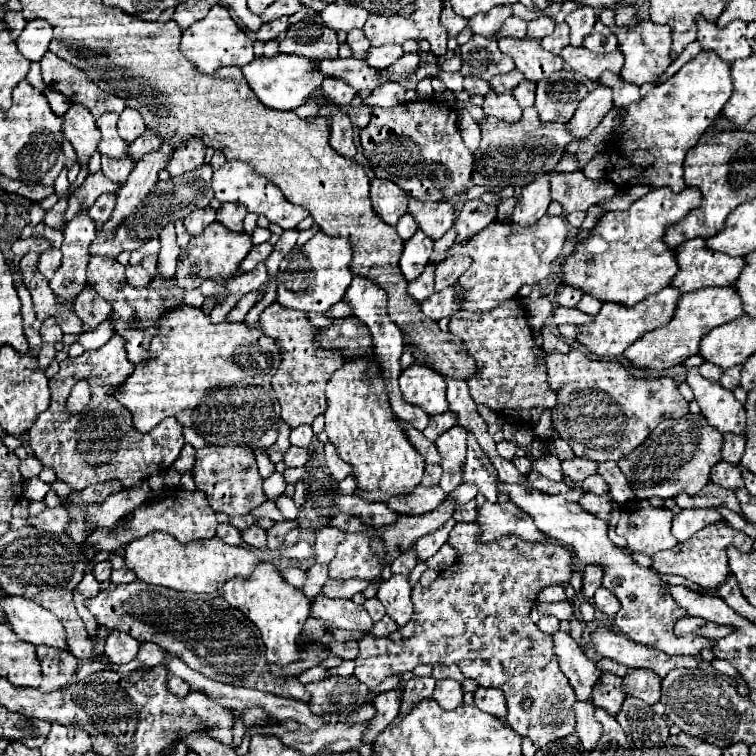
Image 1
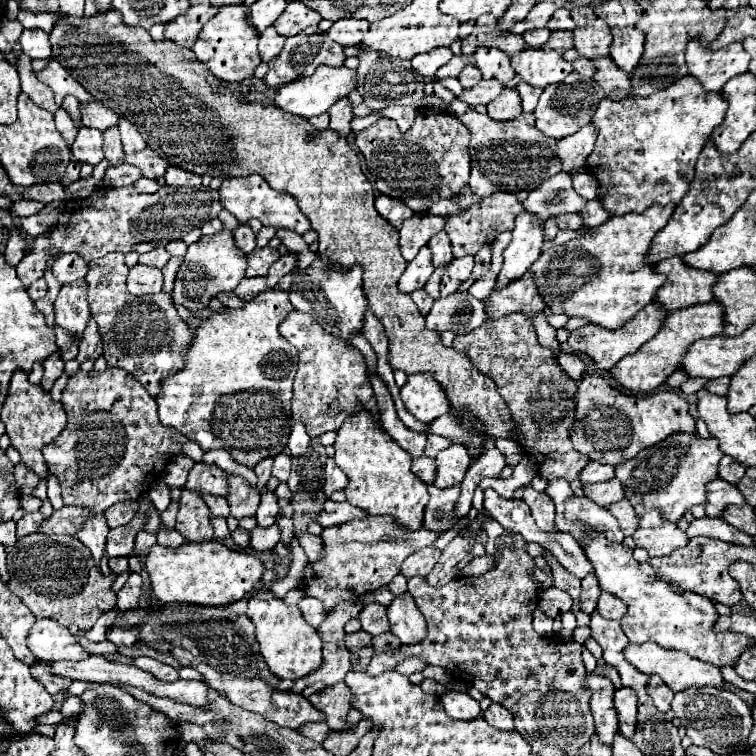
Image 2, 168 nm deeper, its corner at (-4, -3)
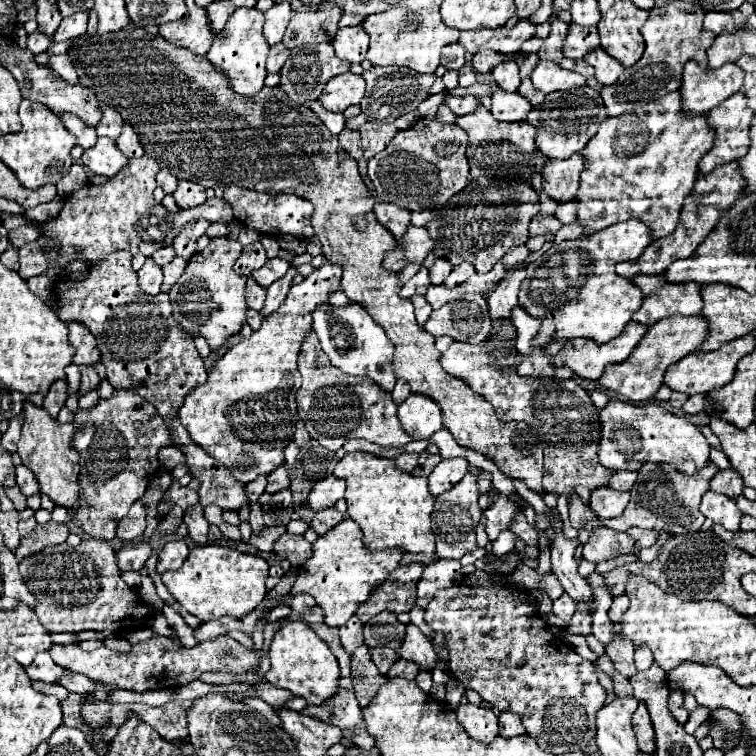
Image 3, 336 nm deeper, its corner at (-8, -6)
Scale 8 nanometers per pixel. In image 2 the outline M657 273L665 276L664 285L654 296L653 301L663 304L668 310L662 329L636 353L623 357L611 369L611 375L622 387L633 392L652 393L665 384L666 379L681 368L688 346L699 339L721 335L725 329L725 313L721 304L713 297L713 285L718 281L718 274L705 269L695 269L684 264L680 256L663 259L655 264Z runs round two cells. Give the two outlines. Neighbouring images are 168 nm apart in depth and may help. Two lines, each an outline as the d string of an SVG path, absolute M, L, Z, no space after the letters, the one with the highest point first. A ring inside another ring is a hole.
M680 256L659 261L655 270L663 273L665 283L660 286L653 301L663 304L668 312L714 300L713 285L718 281L718 274L690 267Z
M715 300L709 303L690 305L683 309L669 311L662 329L658 331L649 341L636 353L623 357L611 369L611 375L622 385L622 387L633 392L652 393L665 384L666 379L681 368L688 346L699 341L699 339L721 335L725 329L725 313L721 304Z

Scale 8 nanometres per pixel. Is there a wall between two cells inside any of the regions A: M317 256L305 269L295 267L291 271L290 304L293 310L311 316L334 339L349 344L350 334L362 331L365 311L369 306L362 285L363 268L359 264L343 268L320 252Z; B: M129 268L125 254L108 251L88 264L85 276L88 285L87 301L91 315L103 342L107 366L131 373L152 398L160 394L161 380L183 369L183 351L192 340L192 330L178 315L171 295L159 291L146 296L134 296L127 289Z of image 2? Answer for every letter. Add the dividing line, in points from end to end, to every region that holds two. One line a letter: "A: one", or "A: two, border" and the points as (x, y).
A: one
B: one

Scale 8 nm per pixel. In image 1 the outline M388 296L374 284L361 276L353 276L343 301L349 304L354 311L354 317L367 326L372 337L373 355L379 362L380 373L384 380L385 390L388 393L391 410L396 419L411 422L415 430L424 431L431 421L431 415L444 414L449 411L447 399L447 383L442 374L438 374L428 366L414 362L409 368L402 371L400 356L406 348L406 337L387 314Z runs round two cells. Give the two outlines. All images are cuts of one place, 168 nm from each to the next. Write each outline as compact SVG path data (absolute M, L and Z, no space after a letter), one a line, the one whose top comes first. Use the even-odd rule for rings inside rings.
M353 276L352 283L348 287L347 294L345 294L343 299L344 302L352 307L354 317L358 318L358 321L362 322L362 324L365 324L370 332L373 343L373 355L376 361L379 362L380 373L382 373L382 379L384 380L385 390L388 393L393 414L395 414L398 420L411 422L415 430L422 432L428 427L431 421L431 414L428 414L428 412L425 412L419 406L414 406L406 402L401 393L399 387L399 378L402 373L400 356L402 356L406 348L406 337L400 328L392 323L392 319L388 316L387 300L388 296L384 290L379 288L374 282L368 281L368 279L362 278L361 276Z
M414 362L402 371L399 387L406 402L419 406L428 414L439 415L449 411L445 377L424 364Z

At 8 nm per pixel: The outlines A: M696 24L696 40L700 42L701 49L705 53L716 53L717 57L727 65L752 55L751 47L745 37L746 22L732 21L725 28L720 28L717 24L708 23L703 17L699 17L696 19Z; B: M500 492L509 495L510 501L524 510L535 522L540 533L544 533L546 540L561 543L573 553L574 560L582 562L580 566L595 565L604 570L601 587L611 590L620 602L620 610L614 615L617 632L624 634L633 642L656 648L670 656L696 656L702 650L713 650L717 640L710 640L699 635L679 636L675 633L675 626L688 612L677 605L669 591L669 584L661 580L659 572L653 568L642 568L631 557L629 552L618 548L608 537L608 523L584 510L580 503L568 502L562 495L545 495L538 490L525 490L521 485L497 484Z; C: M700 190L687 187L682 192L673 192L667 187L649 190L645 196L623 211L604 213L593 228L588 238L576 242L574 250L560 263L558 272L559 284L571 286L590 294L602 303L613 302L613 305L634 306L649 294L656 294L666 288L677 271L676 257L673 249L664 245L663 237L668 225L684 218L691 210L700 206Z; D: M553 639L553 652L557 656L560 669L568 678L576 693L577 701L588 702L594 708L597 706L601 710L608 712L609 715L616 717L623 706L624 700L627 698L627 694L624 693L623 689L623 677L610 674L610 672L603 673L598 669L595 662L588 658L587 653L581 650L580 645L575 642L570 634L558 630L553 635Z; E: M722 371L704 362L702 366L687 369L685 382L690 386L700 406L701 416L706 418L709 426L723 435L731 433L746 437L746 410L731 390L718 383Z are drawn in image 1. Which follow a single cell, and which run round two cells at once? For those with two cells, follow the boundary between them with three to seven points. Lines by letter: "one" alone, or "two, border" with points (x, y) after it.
A: one
B: one
C: one
D: two, border (602, 672), (591, 692), (592, 701), (596, 705)
E: two, border (699, 367), (698, 373), (701, 376), (717, 382)

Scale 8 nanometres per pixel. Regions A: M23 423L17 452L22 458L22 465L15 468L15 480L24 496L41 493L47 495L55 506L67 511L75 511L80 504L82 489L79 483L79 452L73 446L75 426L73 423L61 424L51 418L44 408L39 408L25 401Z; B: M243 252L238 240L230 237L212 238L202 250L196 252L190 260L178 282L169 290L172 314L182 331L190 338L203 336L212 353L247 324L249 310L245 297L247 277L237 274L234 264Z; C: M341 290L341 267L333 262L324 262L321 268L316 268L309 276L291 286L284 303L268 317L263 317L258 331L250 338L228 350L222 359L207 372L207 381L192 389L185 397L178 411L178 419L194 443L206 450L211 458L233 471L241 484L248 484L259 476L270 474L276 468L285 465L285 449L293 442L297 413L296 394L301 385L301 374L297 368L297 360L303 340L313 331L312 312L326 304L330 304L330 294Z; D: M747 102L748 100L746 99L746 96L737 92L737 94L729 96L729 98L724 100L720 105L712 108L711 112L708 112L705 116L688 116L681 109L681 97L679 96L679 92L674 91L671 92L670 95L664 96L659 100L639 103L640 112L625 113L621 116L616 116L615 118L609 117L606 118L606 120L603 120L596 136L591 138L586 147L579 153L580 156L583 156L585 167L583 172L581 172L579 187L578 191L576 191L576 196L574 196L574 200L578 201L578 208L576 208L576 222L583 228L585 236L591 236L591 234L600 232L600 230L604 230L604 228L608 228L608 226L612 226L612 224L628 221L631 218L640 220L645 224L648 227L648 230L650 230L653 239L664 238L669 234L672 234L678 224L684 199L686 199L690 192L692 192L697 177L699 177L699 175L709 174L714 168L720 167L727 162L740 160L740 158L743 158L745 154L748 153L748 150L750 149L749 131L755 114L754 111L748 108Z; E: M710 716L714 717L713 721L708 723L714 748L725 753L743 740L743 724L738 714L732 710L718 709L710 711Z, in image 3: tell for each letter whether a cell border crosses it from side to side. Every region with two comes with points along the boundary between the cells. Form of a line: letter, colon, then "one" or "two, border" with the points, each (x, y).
A: two, border (22, 465), (25, 465), (31, 471), (37, 480), (40, 492)
B: one
C: one
D: two, border (706, 115), (706, 123), (713, 132), (713, 139), (711, 146), (699, 159), (699, 174)
E: one

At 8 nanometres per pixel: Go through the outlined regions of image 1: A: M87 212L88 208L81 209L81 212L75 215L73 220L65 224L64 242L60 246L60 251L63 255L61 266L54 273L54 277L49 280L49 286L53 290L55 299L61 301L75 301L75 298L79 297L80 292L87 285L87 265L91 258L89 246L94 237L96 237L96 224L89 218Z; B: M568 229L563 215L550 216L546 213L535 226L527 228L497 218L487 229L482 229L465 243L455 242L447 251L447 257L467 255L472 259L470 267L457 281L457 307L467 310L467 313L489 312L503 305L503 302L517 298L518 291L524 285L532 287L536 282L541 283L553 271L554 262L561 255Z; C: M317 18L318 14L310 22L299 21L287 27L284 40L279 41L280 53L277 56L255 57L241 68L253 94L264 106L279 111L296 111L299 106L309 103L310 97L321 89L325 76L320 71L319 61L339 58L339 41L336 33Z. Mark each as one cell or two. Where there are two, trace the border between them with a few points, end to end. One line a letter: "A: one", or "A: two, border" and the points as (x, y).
A: one
B: one
C: two, border (279, 53), (304, 55), (318, 61)

